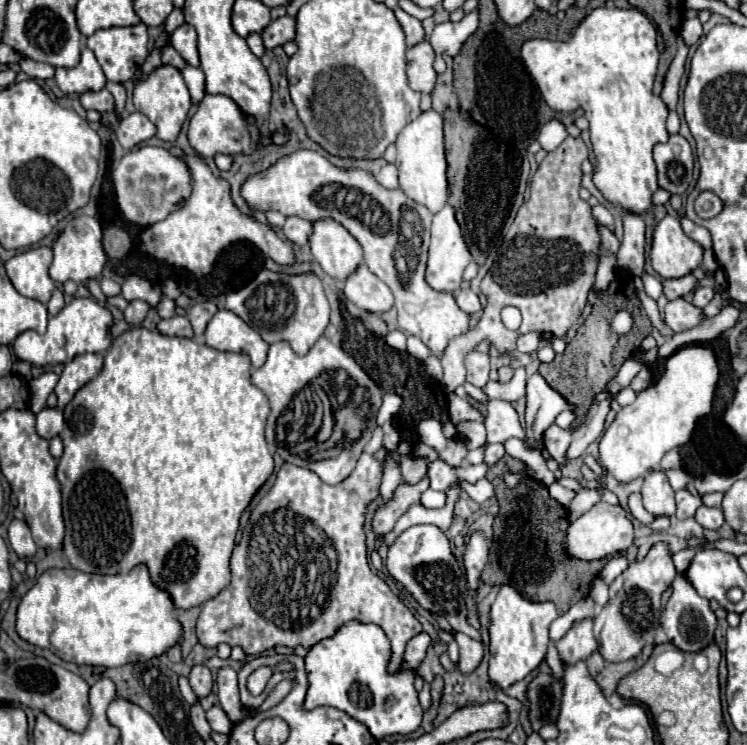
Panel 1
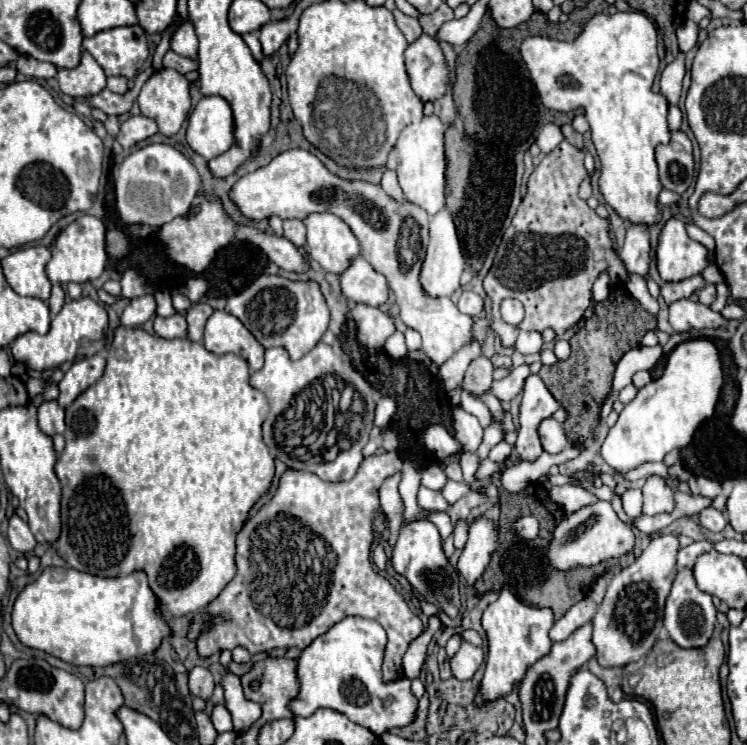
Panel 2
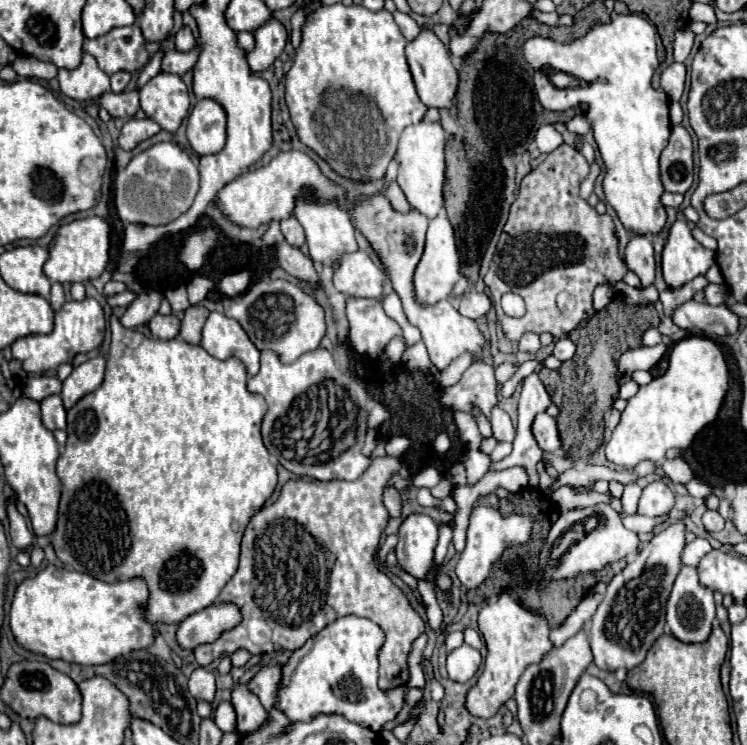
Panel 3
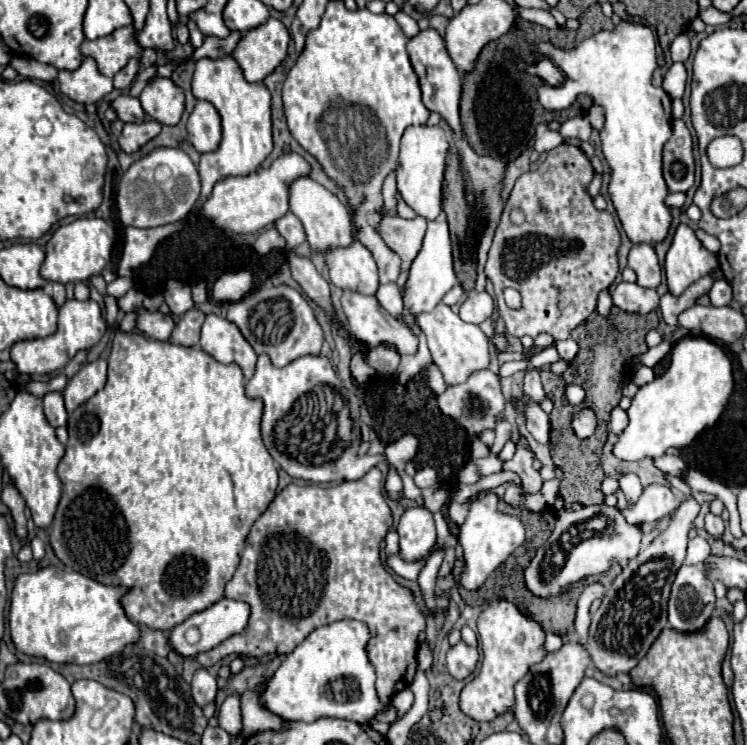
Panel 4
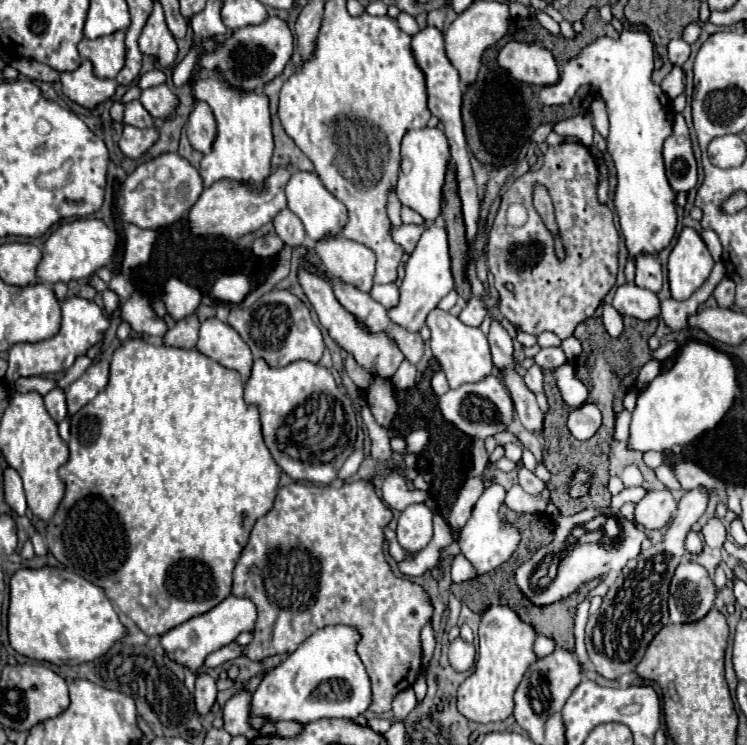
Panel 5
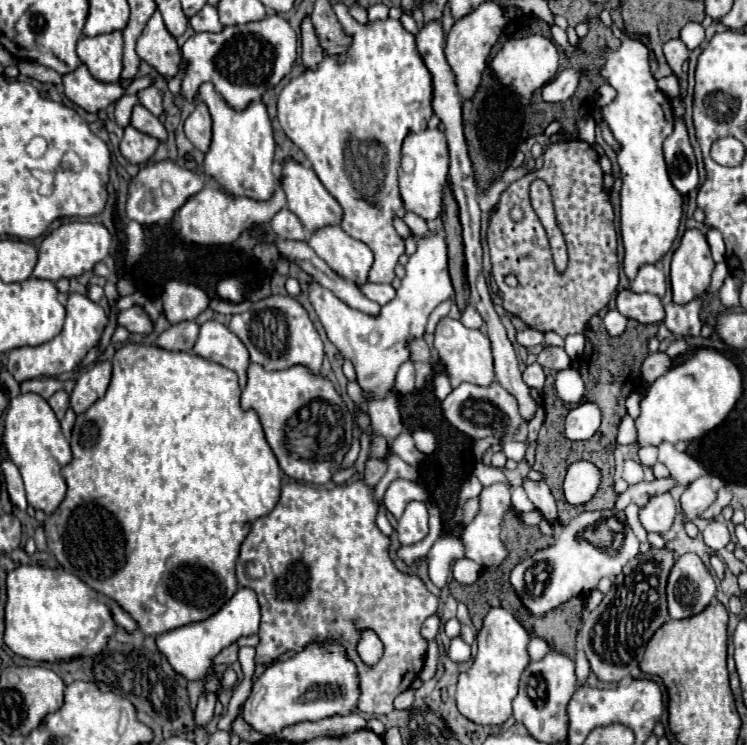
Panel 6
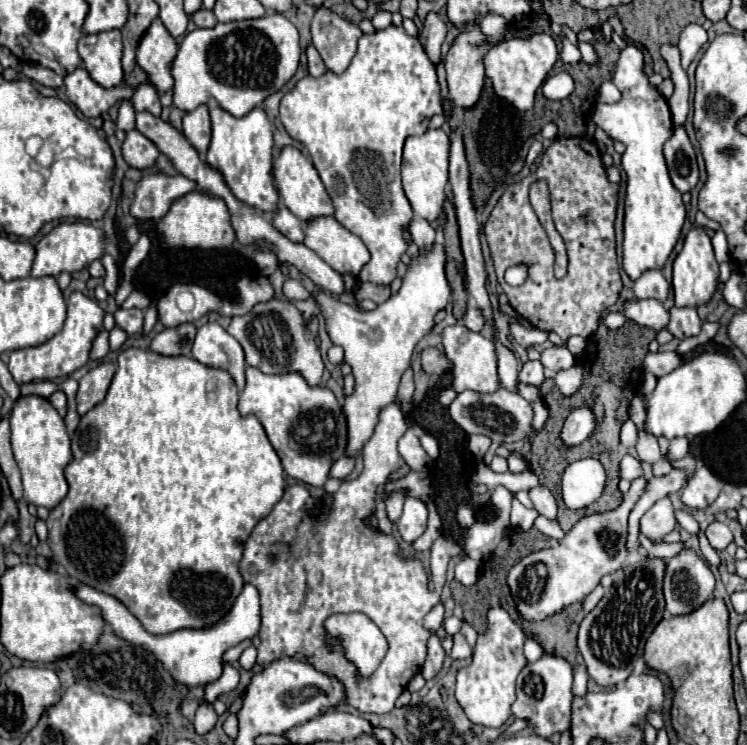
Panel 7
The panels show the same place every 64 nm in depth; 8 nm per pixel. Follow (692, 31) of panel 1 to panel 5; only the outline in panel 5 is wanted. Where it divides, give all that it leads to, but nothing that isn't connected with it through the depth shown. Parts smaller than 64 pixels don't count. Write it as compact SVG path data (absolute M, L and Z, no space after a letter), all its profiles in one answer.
M676 38L668 44L668 56L670 56L670 62L672 64L684 64L690 56L690 44L684 42L682 38Z

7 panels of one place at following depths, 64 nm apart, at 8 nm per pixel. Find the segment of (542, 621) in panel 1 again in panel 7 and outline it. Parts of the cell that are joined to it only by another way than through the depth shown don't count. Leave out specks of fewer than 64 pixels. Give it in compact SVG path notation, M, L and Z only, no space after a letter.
M492 608L488 612L488 630L478 636L472 662L458 672L458 682L456 682L456 700L466 712L468 720L472 720L474 724L488 726L488 728L500 728L510 718L510 706L516 700L516 676L526 666L526 658L522 652L524 640L526 640L526 634L522 632L518 624L514 624L514 620L508 616L504 608Z

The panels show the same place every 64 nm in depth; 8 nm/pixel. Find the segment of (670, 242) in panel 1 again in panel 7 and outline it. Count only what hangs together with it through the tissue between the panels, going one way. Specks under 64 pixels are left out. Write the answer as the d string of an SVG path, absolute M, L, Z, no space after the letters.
M692 228L688 236L684 238L684 246L678 252L674 260L674 272L672 272L672 290L676 306L700 306L708 302L716 290L716 276L718 276L718 262L714 258L710 236L704 228Z

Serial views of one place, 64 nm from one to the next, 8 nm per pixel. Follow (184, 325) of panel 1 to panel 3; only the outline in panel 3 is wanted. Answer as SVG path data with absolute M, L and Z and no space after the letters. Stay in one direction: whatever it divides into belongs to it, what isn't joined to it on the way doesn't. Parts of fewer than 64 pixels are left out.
M156 314L148 322L148 326L150 326L150 332L162 340L170 340L170 338L176 338L180 334L180 318L176 314L170 314L170 316Z

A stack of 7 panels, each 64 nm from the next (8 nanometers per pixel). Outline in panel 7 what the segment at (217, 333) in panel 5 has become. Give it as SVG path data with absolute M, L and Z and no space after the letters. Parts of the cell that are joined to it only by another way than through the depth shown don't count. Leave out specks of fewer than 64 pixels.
M206 322L202 328L198 328L192 356L212 368L228 370L234 376L238 390L244 390L244 350L240 342L218 322Z

